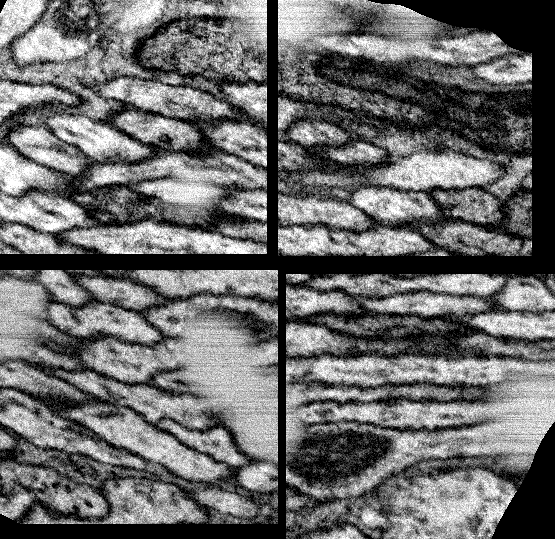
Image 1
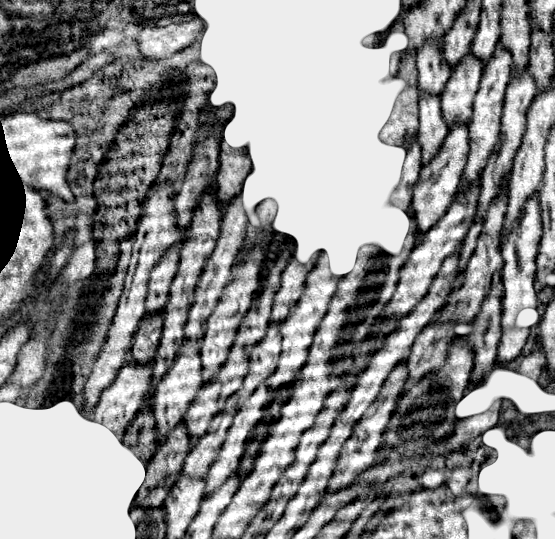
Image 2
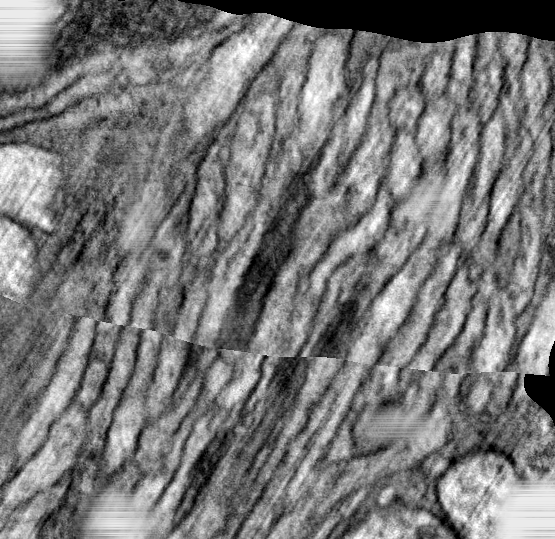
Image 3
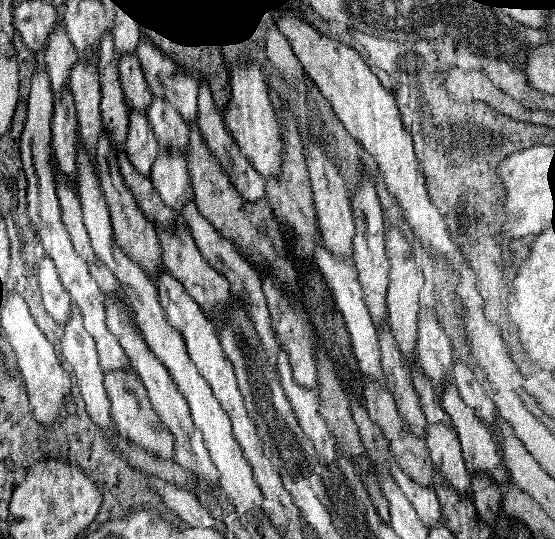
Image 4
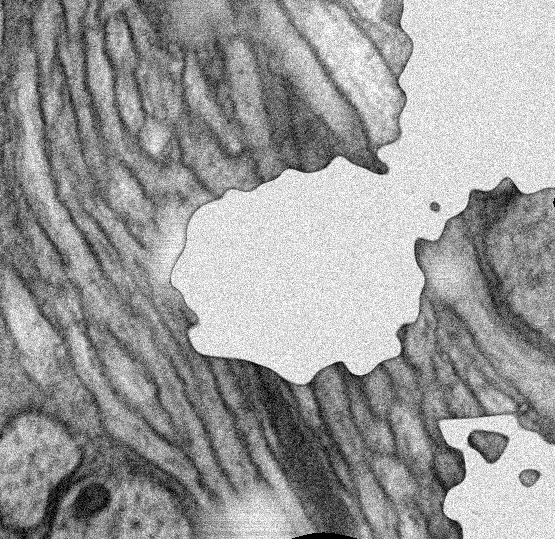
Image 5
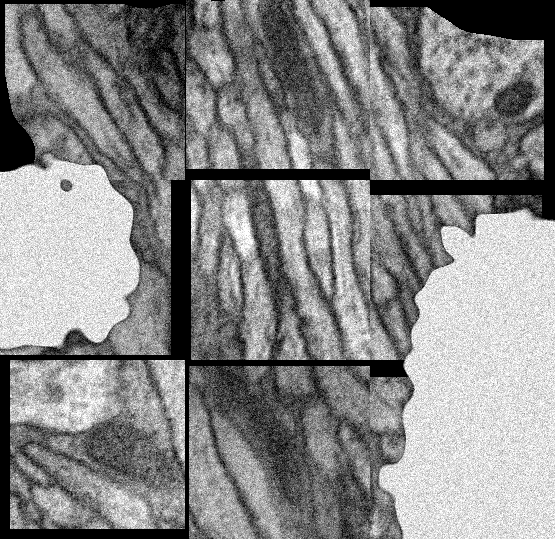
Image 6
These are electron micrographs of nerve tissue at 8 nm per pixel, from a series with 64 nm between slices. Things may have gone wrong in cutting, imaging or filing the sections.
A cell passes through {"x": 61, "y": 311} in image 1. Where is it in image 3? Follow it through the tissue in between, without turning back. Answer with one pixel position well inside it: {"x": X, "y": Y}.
{"x": 407, "y": 217}

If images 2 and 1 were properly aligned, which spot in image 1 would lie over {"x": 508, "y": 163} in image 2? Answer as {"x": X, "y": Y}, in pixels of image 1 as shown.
{"x": 70, "y": 375}

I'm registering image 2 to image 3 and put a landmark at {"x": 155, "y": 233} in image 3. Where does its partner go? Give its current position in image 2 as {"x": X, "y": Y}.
{"x": 175, "y": 206}

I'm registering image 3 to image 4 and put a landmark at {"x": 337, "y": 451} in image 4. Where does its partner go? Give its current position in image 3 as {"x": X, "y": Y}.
{"x": 203, "y": 443}

